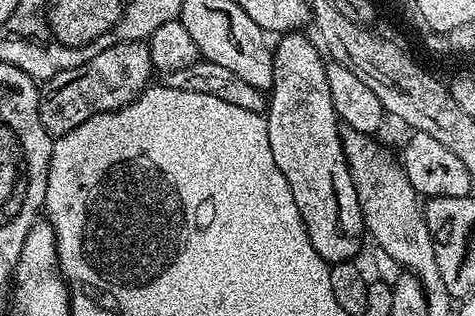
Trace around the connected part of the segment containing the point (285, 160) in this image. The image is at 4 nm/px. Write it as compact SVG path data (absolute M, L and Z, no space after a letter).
M290 31L278 40L281 42L273 49L273 87L267 97L271 155L275 155L275 163L291 187L291 195L295 199L295 207L299 207L311 247L315 247L327 262L352 262L361 249L361 236L364 238L367 233L365 220L359 207L357 188L349 174L349 163L345 159L343 137L340 132L337 134L339 118L333 110L331 91L327 87L327 61L322 50L316 44L313 46L305 35L301 31Z

